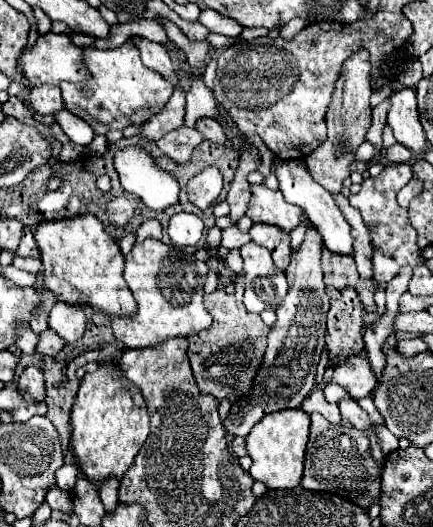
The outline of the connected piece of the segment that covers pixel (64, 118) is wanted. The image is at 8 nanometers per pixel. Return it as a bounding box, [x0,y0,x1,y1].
[53,110,95,146]

